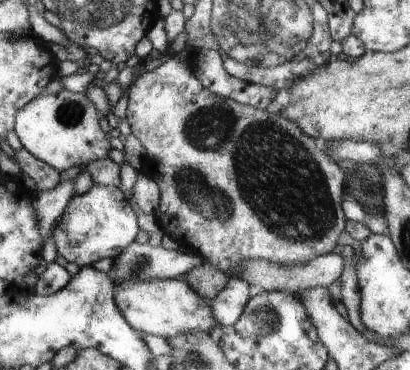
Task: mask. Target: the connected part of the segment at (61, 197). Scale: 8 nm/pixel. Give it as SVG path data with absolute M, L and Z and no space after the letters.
M64 180L49 191L36 191L33 205L38 216L38 230L42 236L42 244L45 244L52 234L54 224L60 220L60 216L66 210L66 204L74 194L77 194L74 189L74 180L68 180L68 182Z

